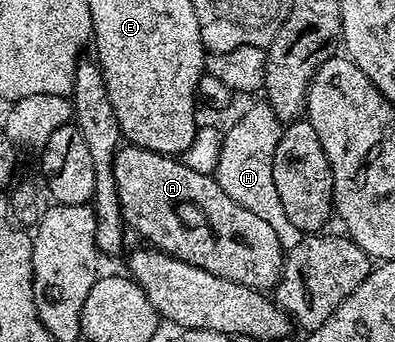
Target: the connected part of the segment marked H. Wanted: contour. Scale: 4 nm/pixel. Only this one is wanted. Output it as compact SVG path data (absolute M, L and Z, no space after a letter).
M265 101L251 106L224 132L222 149L213 176L235 203L240 203L241 207L260 215L269 227L273 227L284 250L289 250L302 240L303 234L293 223L289 223L280 195L273 186L273 154L280 142L282 130L282 122Z

